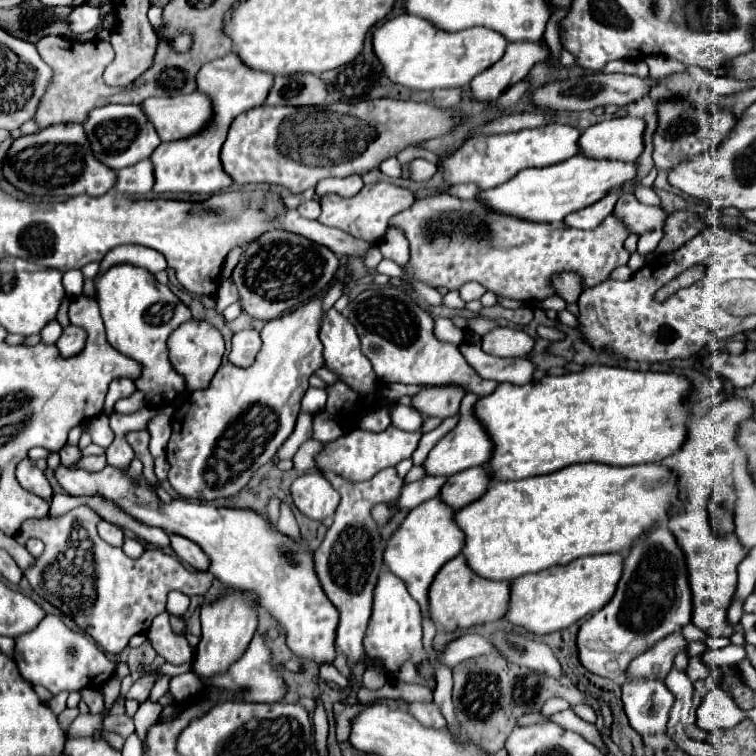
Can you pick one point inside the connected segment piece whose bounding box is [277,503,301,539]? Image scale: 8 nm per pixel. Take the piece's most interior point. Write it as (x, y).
(287, 525)

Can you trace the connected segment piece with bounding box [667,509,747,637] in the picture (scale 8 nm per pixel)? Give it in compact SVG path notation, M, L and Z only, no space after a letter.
M687 509L667 521L667 529L673 533L677 545L685 553L693 613L691 623L713 637L729 637L735 633L735 625L727 621L727 609L737 589L737 565L745 559L747 549L739 539L731 535L715 535L709 529L709 513L703 509Z

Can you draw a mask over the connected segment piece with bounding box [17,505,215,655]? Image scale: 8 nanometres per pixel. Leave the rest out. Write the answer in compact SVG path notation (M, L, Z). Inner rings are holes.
M81 505L63 517L25 521L17 541L39 537L45 543L43 555L23 571L33 591L69 615L105 653L117 655L133 635L149 631L151 621L165 611L169 591L181 591L189 597L205 595L215 577L209 571L187 571L177 557L165 555L161 549L145 549L141 559L131 559L97 535L97 521L99 515Z

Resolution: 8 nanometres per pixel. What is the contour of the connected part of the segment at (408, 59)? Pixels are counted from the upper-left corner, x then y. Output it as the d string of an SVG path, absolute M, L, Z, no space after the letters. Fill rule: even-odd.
M399 15L395 19L385 21L373 33L373 49L393 83L433 91L445 87L467 87L471 79L493 63L497 63L505 53L507 41L501 33L487 27L471 27L461 33L449 33L435 27L431 21L417 15ZM453 83L453 85L439 85Z

